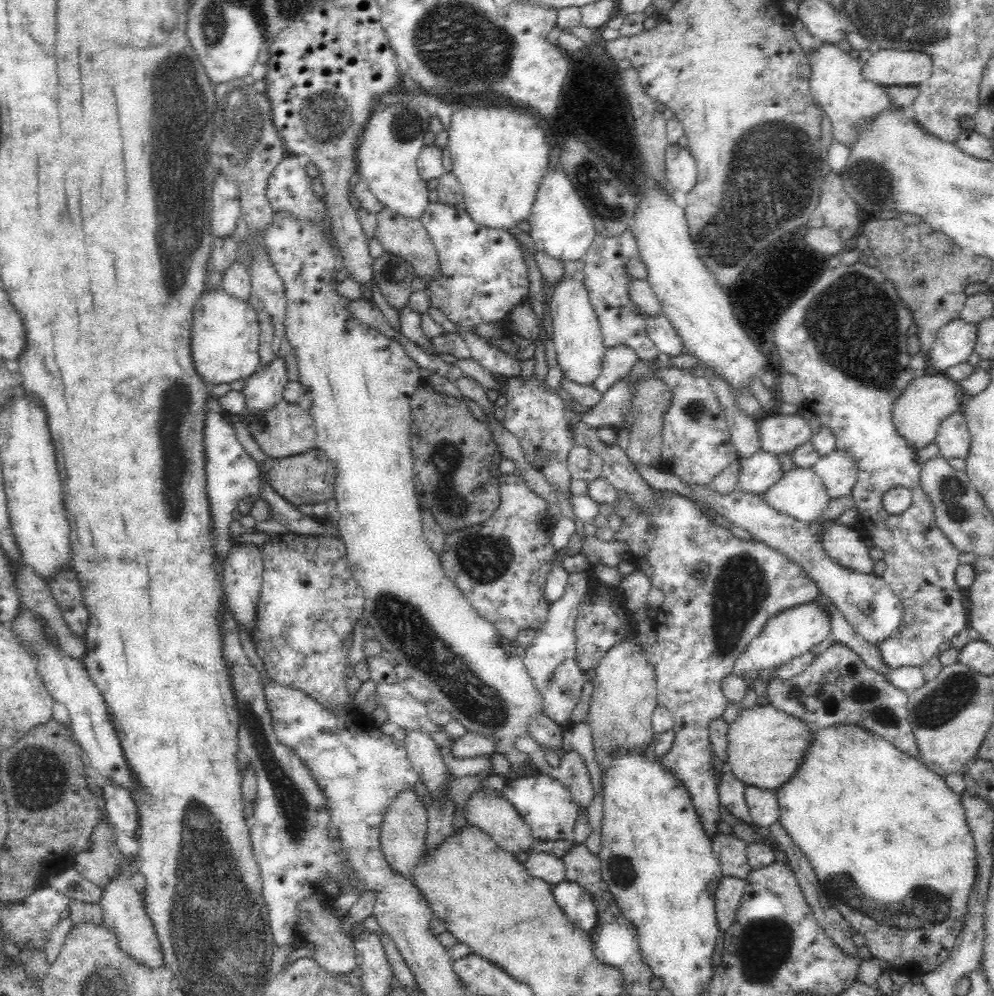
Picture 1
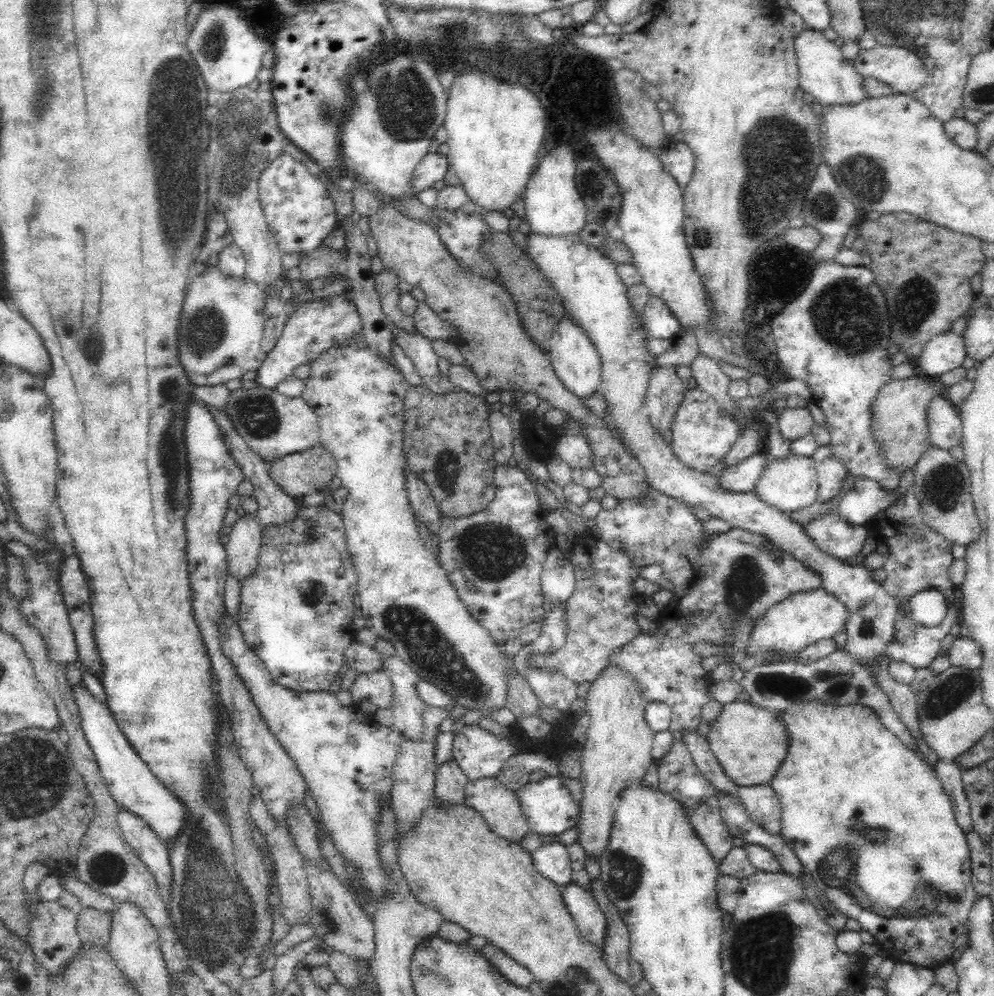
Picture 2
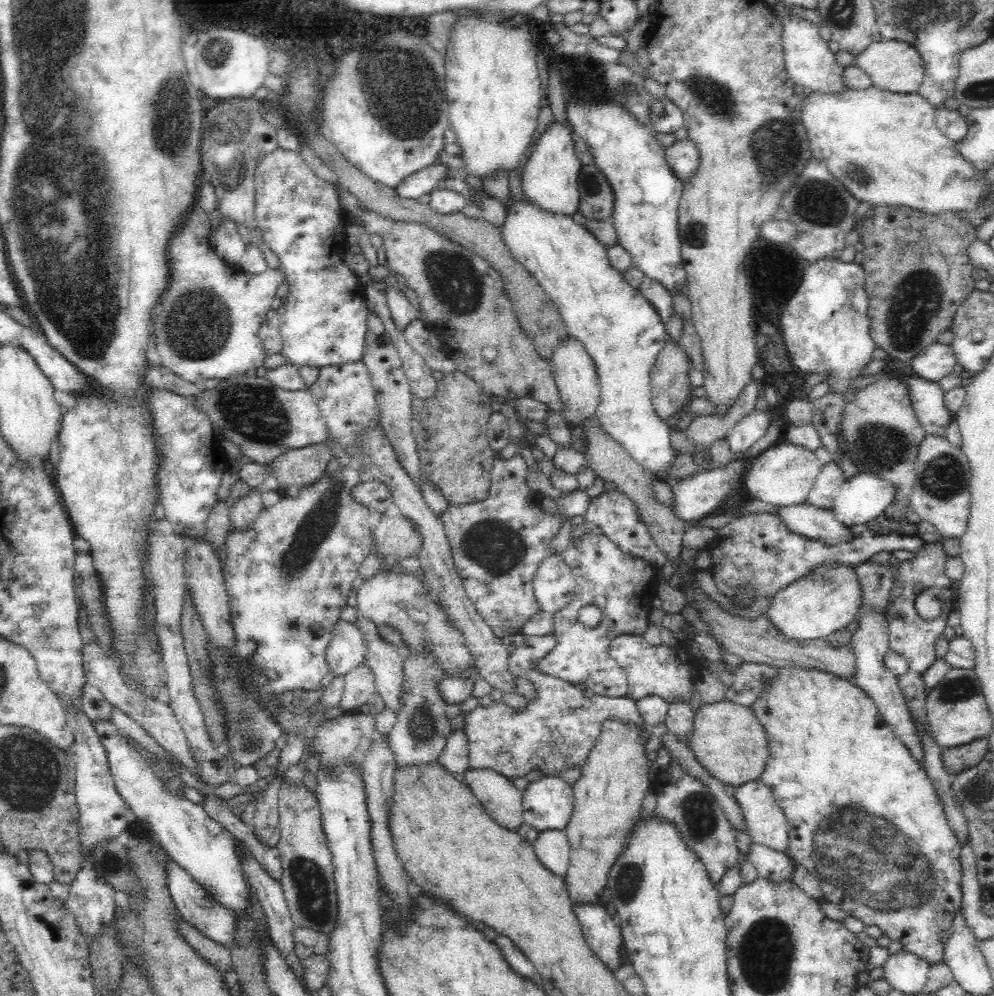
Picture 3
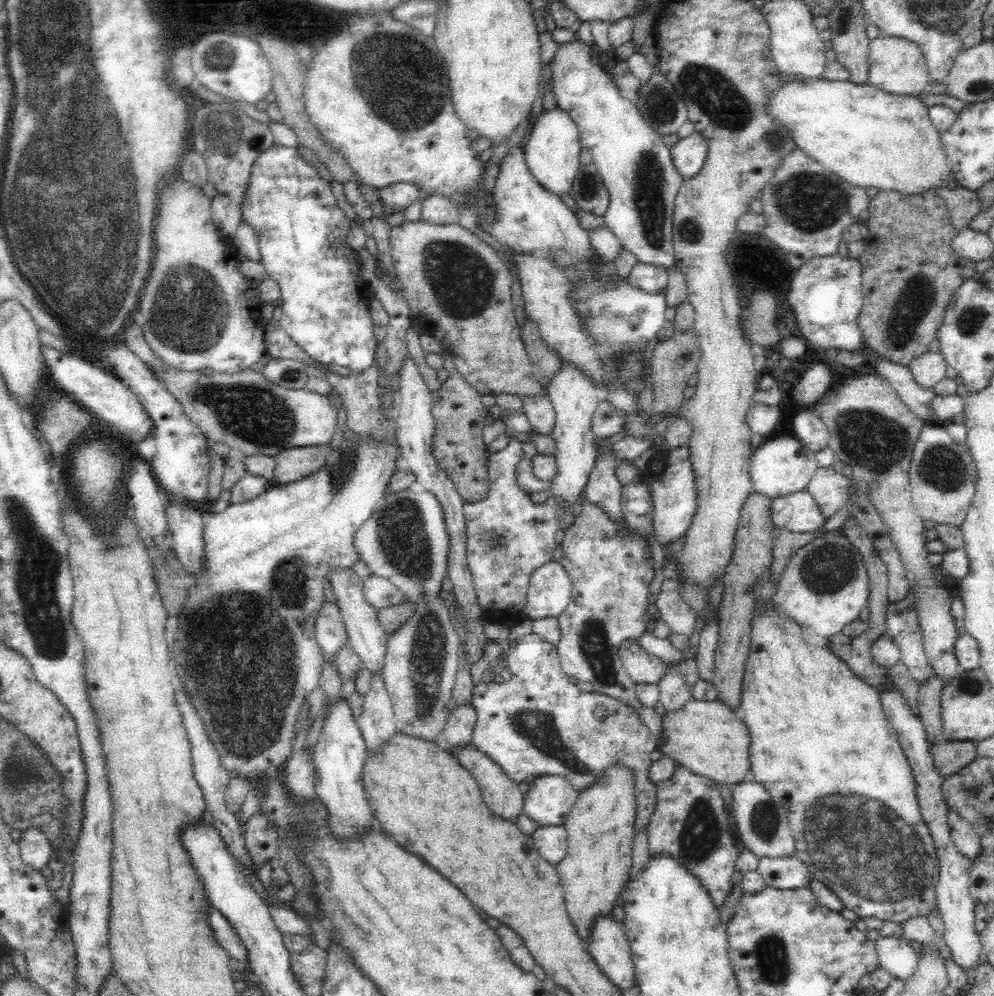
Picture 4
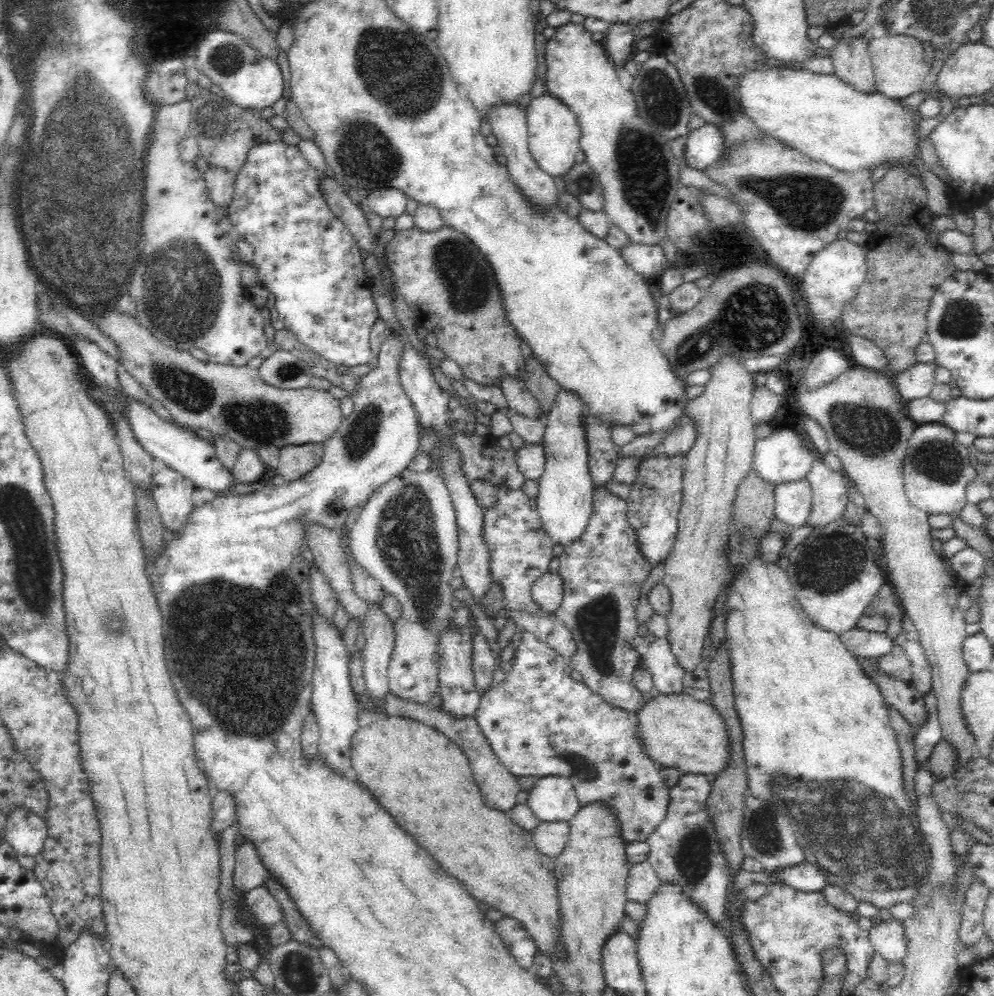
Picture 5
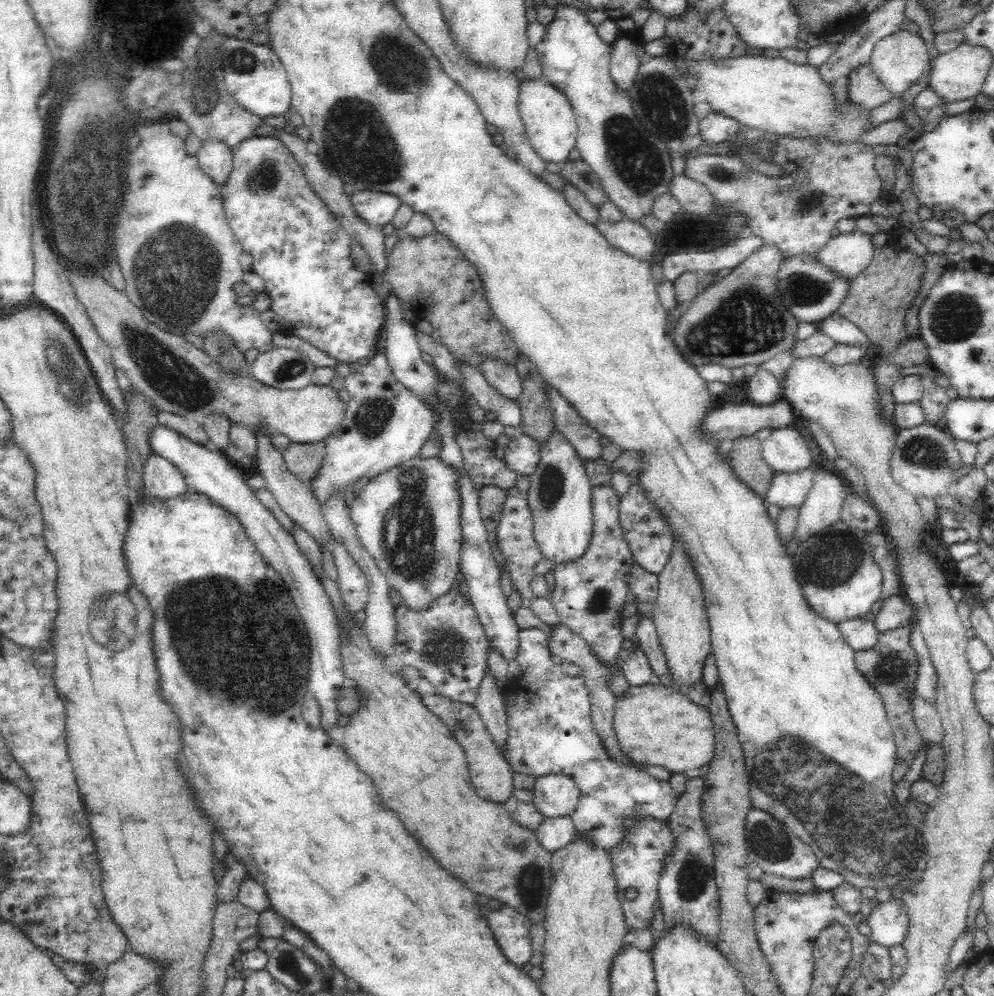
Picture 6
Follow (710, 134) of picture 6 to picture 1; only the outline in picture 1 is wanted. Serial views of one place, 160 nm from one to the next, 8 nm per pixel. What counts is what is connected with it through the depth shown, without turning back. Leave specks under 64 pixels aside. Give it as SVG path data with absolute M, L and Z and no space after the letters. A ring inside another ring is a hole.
M669 144L665 152L666 178L672 190L688 194L697 183L698 166L689 149Z

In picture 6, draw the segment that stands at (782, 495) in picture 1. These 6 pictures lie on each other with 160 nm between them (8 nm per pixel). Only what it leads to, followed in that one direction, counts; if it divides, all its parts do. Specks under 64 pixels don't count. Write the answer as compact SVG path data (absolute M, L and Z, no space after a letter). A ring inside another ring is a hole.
M781 427L761 443L764 463L773 473L803 471L812 464L806 440L796 428Z

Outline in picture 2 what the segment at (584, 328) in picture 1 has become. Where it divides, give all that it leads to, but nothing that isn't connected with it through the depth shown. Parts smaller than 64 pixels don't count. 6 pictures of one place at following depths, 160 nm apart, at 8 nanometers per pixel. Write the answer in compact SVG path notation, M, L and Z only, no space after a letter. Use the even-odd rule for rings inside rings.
M567 312L556 322L549 341L549 356L553 370L564 387L580 399L597 392L602 384L602 359L596 345L588 338L588 333Z

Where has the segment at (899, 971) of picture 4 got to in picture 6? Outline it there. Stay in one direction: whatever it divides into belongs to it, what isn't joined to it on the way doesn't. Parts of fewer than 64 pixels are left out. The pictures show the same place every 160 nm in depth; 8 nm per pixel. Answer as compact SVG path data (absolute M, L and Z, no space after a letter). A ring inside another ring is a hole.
M889 899L876 906L867 918L870 940L886 948L902 945L909 928L908 912L903 901Z

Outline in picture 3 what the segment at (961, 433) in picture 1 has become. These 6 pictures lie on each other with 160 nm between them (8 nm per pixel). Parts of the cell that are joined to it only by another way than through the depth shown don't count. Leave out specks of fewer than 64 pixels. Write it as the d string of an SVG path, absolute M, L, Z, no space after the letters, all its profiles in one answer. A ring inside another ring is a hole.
M905 376L901 380L908 385L912 400L912 409L916 413L926 436L946 438L954 415L946 407L944 392L936 382L924 378Z

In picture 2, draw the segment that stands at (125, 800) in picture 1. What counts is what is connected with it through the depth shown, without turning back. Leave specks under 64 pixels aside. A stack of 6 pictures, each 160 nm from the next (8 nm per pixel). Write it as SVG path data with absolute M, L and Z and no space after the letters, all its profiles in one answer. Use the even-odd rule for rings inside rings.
M118 808L117 821L138 859L154 875L160 888L169 892L172 889L172 868L165 844L145 820L125 808Z

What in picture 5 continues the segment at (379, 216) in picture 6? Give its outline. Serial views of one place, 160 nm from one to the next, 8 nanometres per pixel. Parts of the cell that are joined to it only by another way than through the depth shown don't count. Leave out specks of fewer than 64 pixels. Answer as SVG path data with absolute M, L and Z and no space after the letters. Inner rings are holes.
M380 188L361 200L363 208L381 216L387 223L406 212L409 196L396 188Z

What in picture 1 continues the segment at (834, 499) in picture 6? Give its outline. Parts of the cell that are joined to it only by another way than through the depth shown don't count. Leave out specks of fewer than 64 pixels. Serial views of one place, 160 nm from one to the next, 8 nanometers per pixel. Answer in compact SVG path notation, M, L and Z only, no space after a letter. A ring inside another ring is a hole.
M838 449L821 456L813 469L827 488L830 499L850 495L859 471L855 456L852 457L846 451Z

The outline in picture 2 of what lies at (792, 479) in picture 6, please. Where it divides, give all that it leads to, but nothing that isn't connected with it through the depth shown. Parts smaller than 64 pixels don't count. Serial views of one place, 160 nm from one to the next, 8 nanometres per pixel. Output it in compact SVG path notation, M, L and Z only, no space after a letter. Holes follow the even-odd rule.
M837 513L824 514L803 526L816 546L843 561L855 559L872 534L864 525L853 525Z

